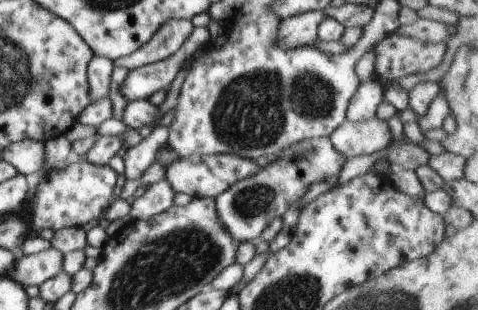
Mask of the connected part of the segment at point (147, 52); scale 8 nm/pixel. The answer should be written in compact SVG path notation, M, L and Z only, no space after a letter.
M169 19L155 32L147 44L132 52L129 56L112 61L113 65L123 66L130 71L165 60L181 48L181 45L191 36L194 28L189 19Z

